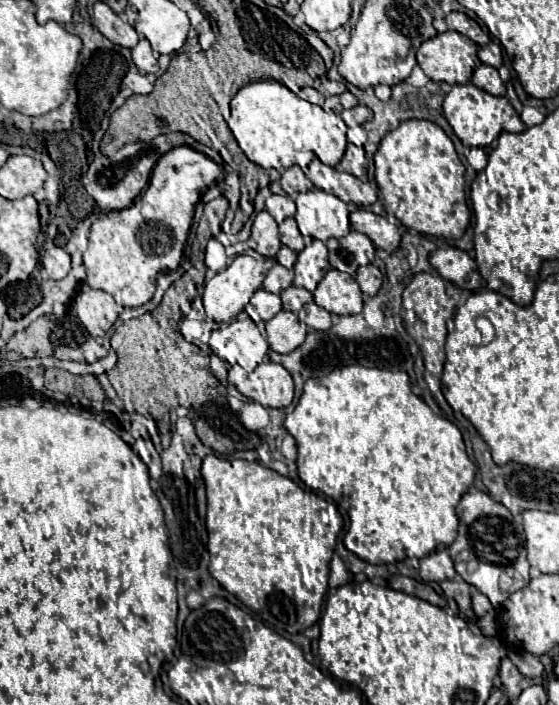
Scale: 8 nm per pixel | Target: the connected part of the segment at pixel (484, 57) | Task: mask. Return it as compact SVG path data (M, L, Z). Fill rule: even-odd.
M491 41L486 46L478 48L478 58L488 66L500 68L502 66L502 48L498 46L498 43Z

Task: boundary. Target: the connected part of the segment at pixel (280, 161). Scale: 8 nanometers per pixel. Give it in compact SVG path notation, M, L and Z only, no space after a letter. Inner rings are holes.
M276 80L246 84L232 98L230 110L232 116L228 120L228 128L248 160L262 168L276 168L278 172L284 172L296 164L306 170L314 158L320 158L326 166L336 166L344 156L348 144L348 128L344 120L334 112L326 112L320 106L298 98Z

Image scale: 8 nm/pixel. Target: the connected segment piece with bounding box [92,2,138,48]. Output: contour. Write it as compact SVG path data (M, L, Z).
M104 2L94 4L92 24L100 30L100 34L104 34L108 40L112 40L118 46L134 48L138 44L136 30L128 22L124 22L118 14L114 14Z

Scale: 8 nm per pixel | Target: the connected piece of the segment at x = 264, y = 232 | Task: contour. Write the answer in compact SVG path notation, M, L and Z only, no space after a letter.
M266 210L258 212L254 218L252 240L258 244L256 252L260 252L262 256L268 256L268 258L274 258L282 246L280 234L278 234L278 224Z

